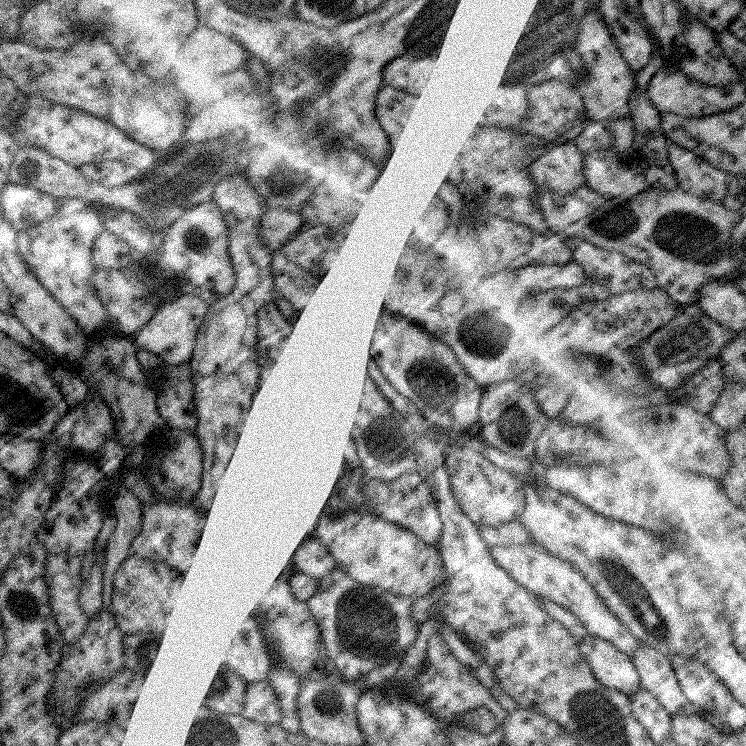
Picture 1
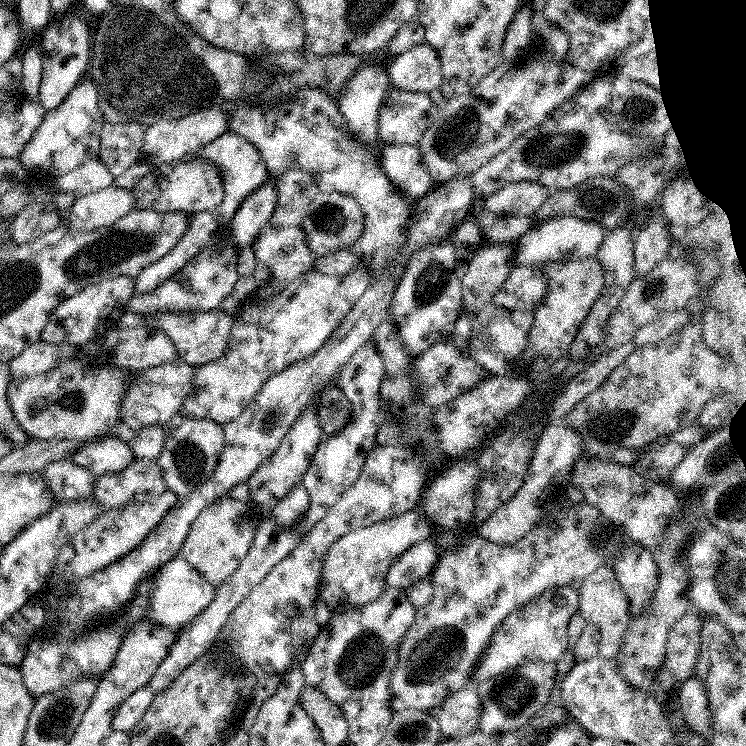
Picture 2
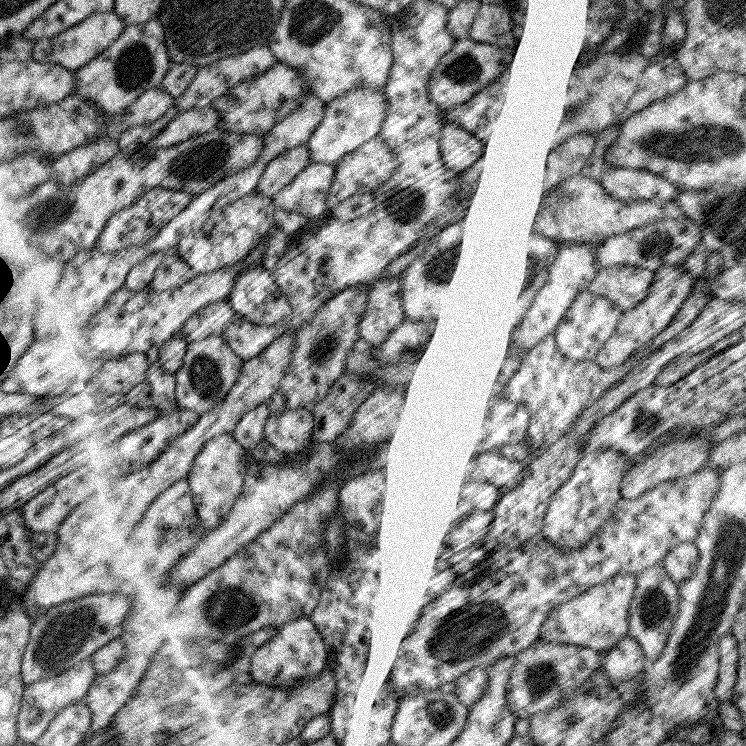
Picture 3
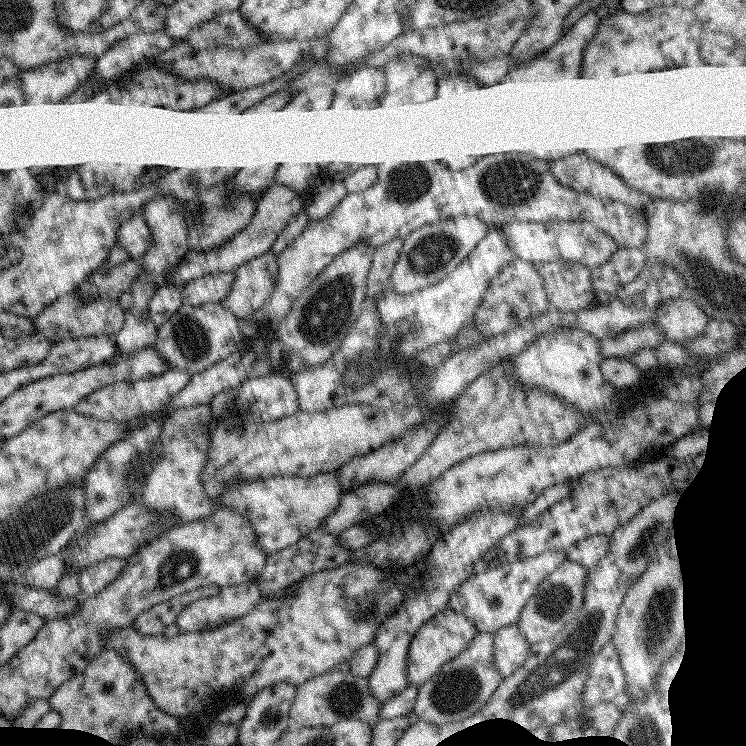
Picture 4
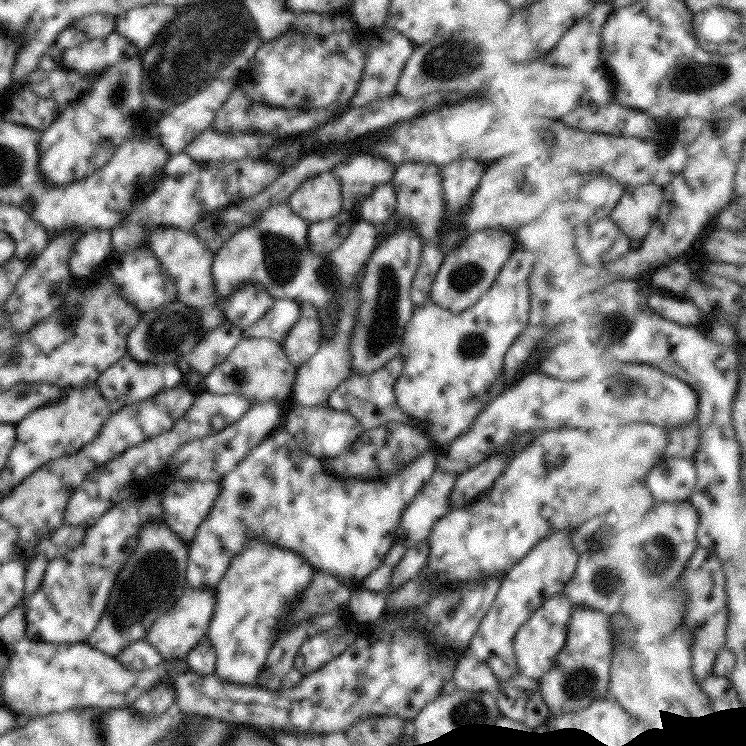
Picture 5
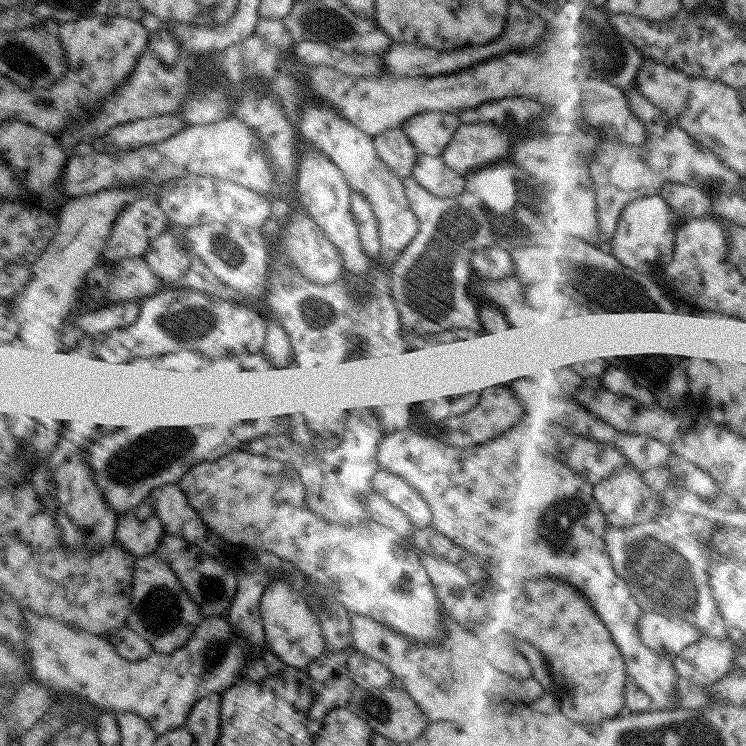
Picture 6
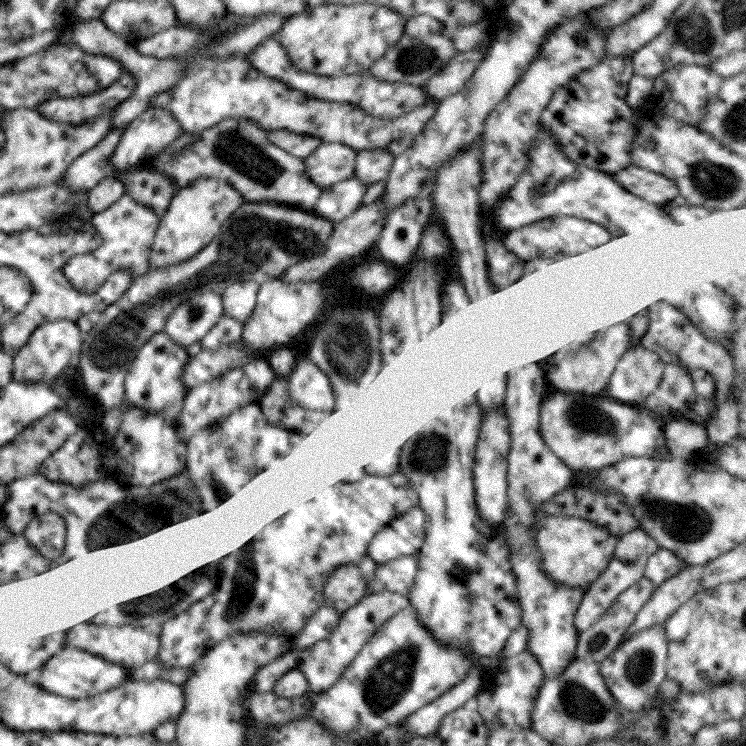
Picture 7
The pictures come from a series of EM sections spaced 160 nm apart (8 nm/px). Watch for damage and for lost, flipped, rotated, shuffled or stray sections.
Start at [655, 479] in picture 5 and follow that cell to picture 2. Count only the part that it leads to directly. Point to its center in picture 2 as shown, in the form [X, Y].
[635, 567]

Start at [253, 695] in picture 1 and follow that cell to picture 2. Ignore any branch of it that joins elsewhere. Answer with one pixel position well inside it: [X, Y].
[461, 715]

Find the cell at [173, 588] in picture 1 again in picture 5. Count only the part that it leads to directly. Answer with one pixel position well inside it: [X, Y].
[604, 574]

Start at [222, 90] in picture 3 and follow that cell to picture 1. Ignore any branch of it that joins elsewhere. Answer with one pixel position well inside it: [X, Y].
[503, 106]

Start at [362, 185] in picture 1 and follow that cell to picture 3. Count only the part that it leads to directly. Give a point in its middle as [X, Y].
[354, 120]

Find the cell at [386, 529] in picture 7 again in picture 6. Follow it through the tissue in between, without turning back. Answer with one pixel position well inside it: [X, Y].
[389, 487]

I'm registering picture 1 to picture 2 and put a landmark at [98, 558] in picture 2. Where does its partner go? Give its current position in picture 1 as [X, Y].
[620, 500]

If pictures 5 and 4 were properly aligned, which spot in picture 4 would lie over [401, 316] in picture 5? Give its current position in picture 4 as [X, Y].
[357, 290]

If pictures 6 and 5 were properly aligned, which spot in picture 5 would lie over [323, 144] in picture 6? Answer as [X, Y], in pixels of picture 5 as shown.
[450, 183]

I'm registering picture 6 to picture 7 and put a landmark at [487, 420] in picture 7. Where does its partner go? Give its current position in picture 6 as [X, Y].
[321, 324]

